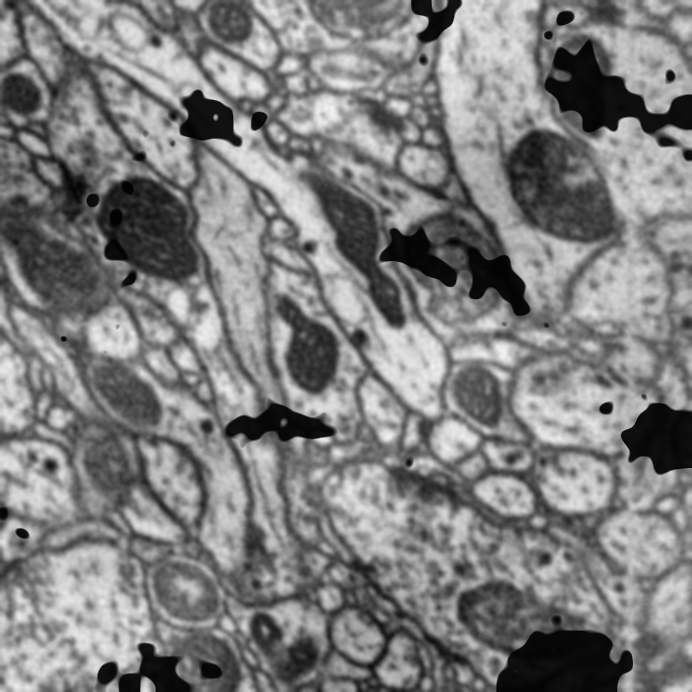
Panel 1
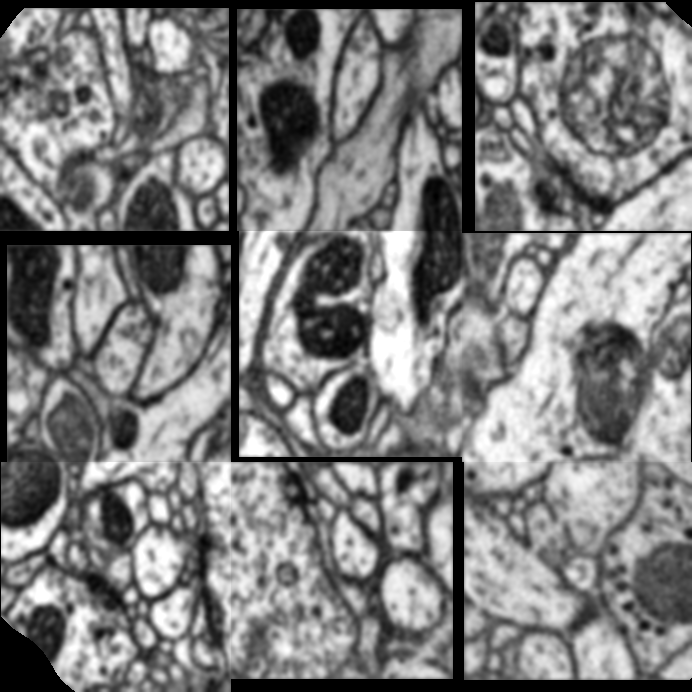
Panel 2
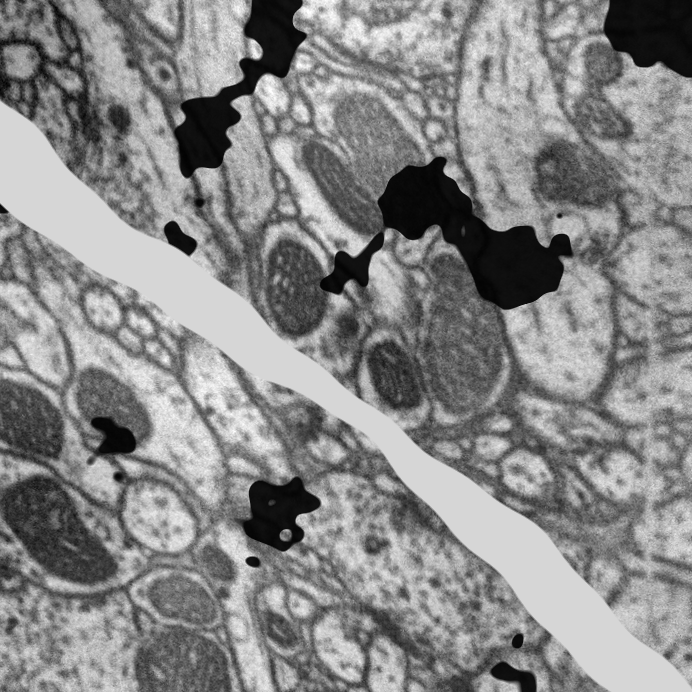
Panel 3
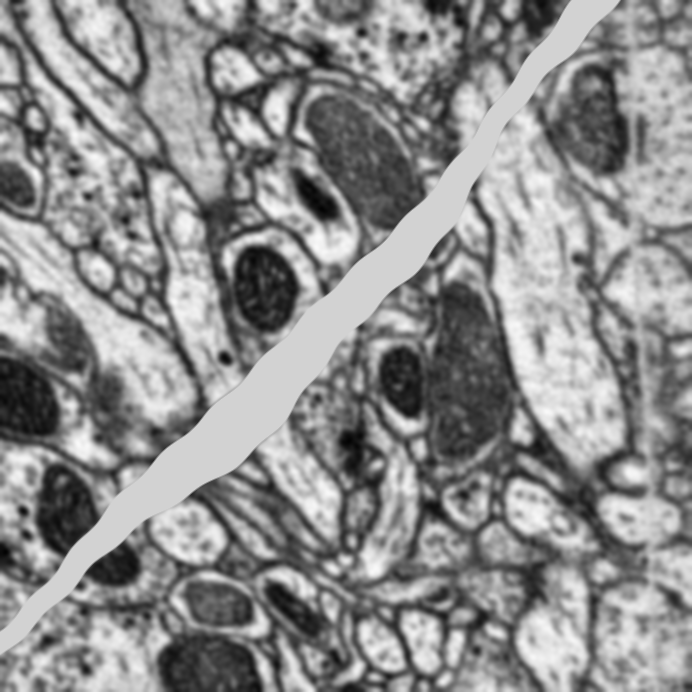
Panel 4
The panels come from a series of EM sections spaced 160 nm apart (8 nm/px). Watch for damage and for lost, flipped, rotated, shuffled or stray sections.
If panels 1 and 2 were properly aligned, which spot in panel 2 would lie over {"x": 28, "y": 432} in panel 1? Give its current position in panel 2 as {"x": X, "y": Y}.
{"x": 54, "y": 197}

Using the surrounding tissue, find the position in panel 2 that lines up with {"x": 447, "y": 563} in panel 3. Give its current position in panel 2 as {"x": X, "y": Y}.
{"x": 290, "y": 557}

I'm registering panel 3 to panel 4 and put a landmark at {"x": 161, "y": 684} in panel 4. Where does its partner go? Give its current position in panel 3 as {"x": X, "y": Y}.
{"x": 127, "y": 680}

